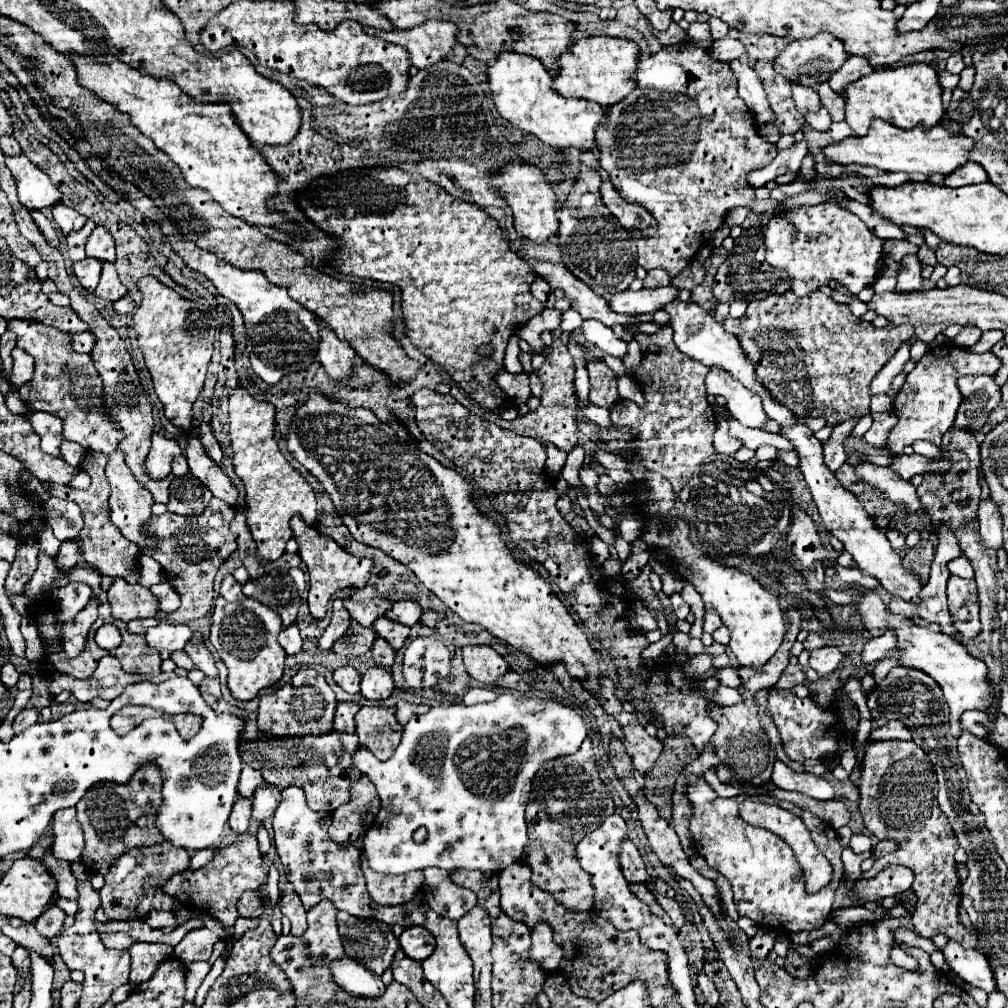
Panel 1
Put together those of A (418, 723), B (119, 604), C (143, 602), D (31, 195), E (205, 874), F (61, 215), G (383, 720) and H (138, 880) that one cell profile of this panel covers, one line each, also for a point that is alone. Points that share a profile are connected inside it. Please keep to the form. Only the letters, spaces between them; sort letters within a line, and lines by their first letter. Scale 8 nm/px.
A
B C
D
E
F
G
H

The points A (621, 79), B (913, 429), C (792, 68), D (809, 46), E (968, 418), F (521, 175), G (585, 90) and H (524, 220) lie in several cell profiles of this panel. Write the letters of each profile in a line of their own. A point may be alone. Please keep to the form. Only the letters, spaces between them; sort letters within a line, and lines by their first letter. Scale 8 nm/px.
A G
B
C D
E
F H

